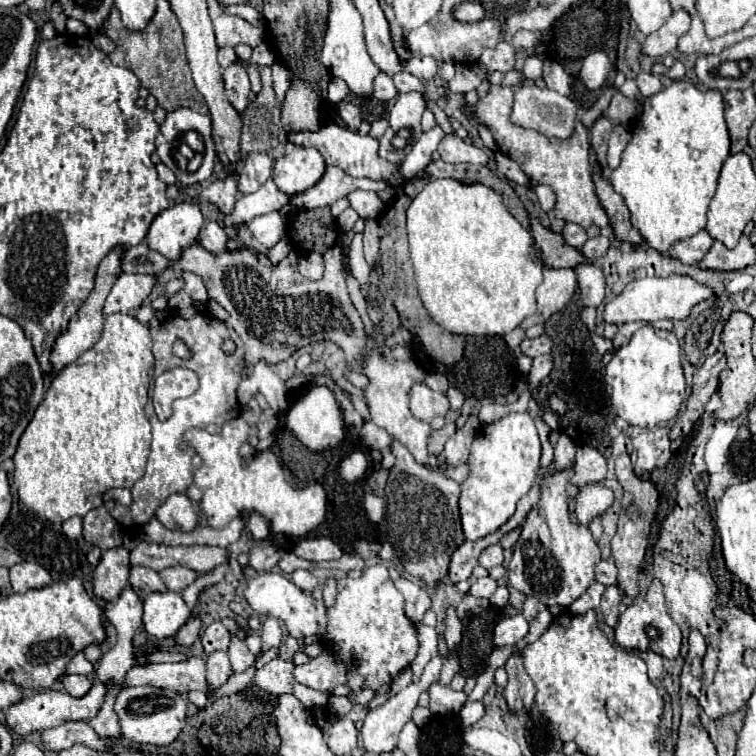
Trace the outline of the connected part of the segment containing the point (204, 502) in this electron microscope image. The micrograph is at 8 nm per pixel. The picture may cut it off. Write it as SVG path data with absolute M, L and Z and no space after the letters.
M235 418L223 426L219 434L205 430L189 430L185 444L193 446L203 458L201 468L195 470L193 484L203 492L199 510L211 528L225 528L233 518L243 512L259 512L271 524L273 532L289 536L305 536L309 530L319 526L327 512L327 494L321 484L311 484L303 490L293 488L283 474L283 466L271 450L257 452L251 462L245 462L239 454L241 444L249 436L249 426L243 418Z

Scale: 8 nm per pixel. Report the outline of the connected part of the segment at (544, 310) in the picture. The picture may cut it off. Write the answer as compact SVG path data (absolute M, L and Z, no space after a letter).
M547 268L543 272L543 282L537 288L537 314L535 324L545 322L551 314L567 306L577 288L577 276L573 268Z

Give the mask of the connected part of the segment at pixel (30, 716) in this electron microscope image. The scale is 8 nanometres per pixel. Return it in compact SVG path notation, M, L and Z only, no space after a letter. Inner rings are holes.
M95 680L91 690L83 696L83 698L73 698L71 694L67 692L61 692L59 690L47 690L47 692L39 692L31 698L23 698L21 702L13 704L9 710L7 710L7 726L13 728L17 734L31 734L31 732L37 732L37 730L47 730L47 728L57 728L69 720L91 720L99 714L101 710L101 704L105 700L105 694L107 690L111 688L109 682L101 682L101 680Z

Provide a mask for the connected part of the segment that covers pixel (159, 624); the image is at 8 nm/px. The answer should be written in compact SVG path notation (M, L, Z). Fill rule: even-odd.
M153 592L145 598L143 628L151 638L173 638L189 616L191 610L177 592Z

